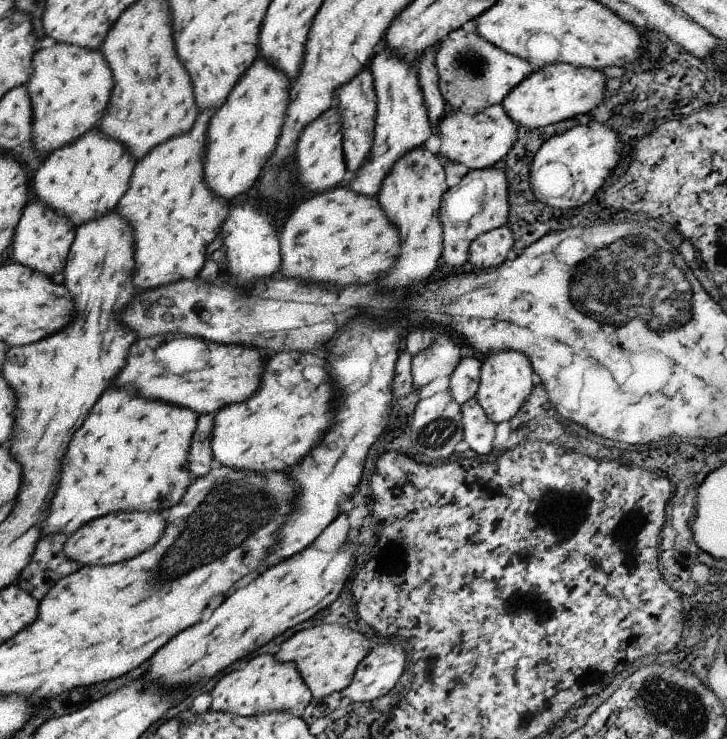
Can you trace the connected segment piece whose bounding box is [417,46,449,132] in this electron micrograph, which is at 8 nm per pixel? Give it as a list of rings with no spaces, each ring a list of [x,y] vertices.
[[[435,46],[431,50],[425,50],[419,58],[421,60],[417,62],[417,68],[421,72],[421,92],[425,94],[425,104],[429,106],[429,122],[433,124],[433,132],[437,132],[449,108],[439,92],[439,78],[435,68]]]

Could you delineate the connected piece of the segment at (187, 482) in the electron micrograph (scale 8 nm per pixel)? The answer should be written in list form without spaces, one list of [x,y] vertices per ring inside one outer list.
[[[109,388],[69,442],[41,536],[55,532],[71,536],[89,520],[113,512],[159,514],[179,504],[193,484],[193,478],[189,478],[189,448],[195,422],[197,414],[193,410],[145,400],[133,390]]]

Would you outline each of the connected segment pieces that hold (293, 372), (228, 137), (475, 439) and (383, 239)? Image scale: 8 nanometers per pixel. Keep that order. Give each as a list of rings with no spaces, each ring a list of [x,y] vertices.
[[[279,352],[267,364],[261,376],[261,388],[241,404],[231,404],[215,414],[211,450],[213,464],[245,470],[285,470],[303,460],[303,456],[323,438],[333,424],[335,392],[331,380],[311,384],[305,376],[305,364],[325,362],[315,354]]]
[[[259,54],[253,66],[235,84],[225,104],[213,114],[213,120],[209,120],[209,156],[205,156],[205,182],[223,200],[229,200],[249,190],[257,180],[259,168],[265,166],[265,158],[273,152],[273,148],[277,148],[281,128],[285,124],[287,106],[289,106],[289,88],[291,88],[291,80],[281,70],[261,60],[261,54]]]
[[[475,398],[467,400],[461,406],[461,416],[463,416],[465,444],[469,446],[469,454],[489,454],[495,424],[485,416]]]
[[[349,186],[303,200],[281,226],[281,276],[333,286],[377,280],[399,254],[399,230],[383,212],[377,198],[363,196]]]

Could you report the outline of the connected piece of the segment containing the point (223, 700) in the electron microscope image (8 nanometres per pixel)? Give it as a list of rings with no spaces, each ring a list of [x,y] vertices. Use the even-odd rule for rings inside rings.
[[[269,654],[253,656],[247,660],[247,664],[239,670],[223,674],[211,694],[211,708],[215,712],[231,712],[241,718],[249,716],[261,716],[261,714],[271,714],[271,712],[289,712],[289,710],[303,710],[309,700],[311,700],[311,690],[301,678],[297,664],[293,662],[277,662]]]

